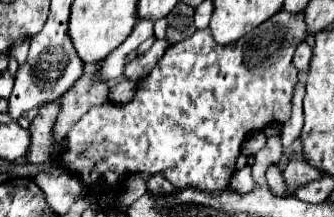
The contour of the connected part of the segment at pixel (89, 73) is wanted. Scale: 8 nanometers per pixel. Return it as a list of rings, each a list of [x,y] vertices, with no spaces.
[[[95,63],[85,65],[85,73],[81,79],[63,95],[61,99],[61,113],[57,115],[57,121],[53,125],[53,141],[63,139],[67,131],[95,105],[101,105],[107,99],[109,87],[107,83],[93,83],[89,81],[95,75]]]

